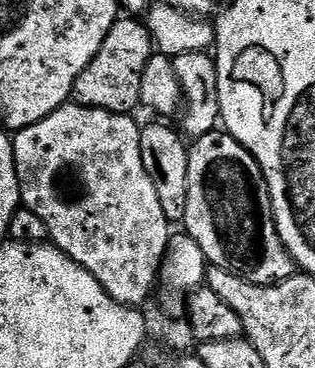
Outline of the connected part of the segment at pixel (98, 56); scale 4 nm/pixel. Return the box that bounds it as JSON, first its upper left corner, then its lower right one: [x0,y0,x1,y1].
[72,17,155,115]

